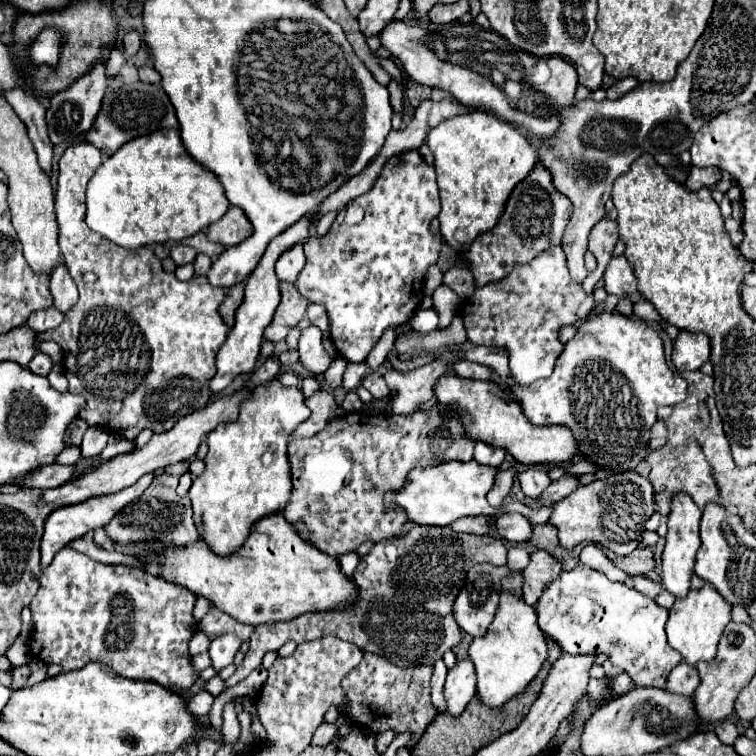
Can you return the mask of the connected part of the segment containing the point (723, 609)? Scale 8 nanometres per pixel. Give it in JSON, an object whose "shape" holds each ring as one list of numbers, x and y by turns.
{"shape":[[705,585,699,591,691,591,691,595,687,595,683,601,675,601,675,605,669,609,667,621,669,645,677,649,683,661,693,667,697,667,699,663,711,663,717,655,721,633,729,621,731,621,731,605,727,605,711,585]]}

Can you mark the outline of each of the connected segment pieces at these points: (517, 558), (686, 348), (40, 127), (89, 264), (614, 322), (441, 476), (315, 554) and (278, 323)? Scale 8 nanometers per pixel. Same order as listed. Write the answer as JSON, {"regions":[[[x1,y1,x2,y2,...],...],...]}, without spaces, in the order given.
{"regions":[[[511,547,509,549,509,559,507,559,507,567,511,571,511,575,523,571,529,565,529,551,525,547]],[[681,331,673,343,673,365,679,371,699,369,711,355,711,343,705,333]],[[11,89,5,99,15,109,15,113,25,121,29,137,35,145,39,165,45,173,51,173,51,157,53,157,53,143,47,135,47,121,45,121,45,107,37,101,37,97,27,97,23,89]],[[87,141,67,147,59,159,59,179,55,213,59,223,59,245,65,265,79,287,79,301,65,313,65,321,37,335,37,341,57,341,65,351,65,373,71,391,87,399,87,407,79,415,87,425,107,429,133,441,141,429,161,433,171,429,183,415,201,409,211,401,207,379,215,375,215,355,223,345,229,327,219,315,225,289,211,287,207,277,195,275,191,281,179,281,173,273,163,271,153,249,125,249,105,237,99,237,85,225,85,187,103,155]],[[597,313,587,317,577,335,565,343,563,353,557,357,557,367,551,377,543,381,535,381,535,385,517,385,511,379,509,369,509,353,503,347,469,347,461,345,467,361,489,365,503,383,517,397,523,415,533,425,567,425,575,437,579,439,579,455,591,459,603,469,611,469,613,473,635,469,647,455,649,429,657,421,659,405,675,405,687,397,687,381,669,369,663,353,663,341,653,327,645,321,625,317,619,313]],[[447,461,435,467,417,467,409,473,407,485,395,495,387,493,387,509,399,505,407,511,409,521,419,525,451,525,453,521,469,515,491,515,491,505,487,503,487,491,493,487,497,467,483,467,477,461]],[[275,513,269,517,263,517,253,525,253,531,245,545,235,553,235,557,215,557,201,539,195,545,187,545,187,549,167,549,165,555,147,559,149,573,155,577,165,577,175,585,183,585,185,589,193,591,195,595,201,595,223,613,231,615,239,623,249,625,261,625,261,623,273,623,273,621,291,621,303,613,319,613,319,611,335,611,335,609,349,609,357,605,359,601,359,587,351,577,347,577,341,571,339,559,335,555,329,555,321,549,315,549,315,545,307,539,303,539,293,523,289,523,283,513]],[[281,283,281,303,275,311,273,321,265,329,265,339,279,343,287,333,305,317,309,301,295,289,293,283]]]}

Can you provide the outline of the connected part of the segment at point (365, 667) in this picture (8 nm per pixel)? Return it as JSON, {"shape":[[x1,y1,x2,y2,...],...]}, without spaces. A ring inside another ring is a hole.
{"shape":[[365,653,363,661,343,681,343,689,347,689,349,697,341,713,371,733,381,733,387,729,393,729,397,733,411,731,413,733,413,741,409,743,411,749,435,717,435,707,431,705,429,699,431,673,433,667,429,665,397,667,375,653]]}

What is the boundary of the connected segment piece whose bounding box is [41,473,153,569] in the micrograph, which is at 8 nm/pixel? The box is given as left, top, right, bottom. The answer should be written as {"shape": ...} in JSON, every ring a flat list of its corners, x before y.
{"shape":[[147,473,143,475,139,481,135,481,131,487,125,487,117,493,109,493,109,495,101,495,101,497,91,497,89,501,83,501,83,503,75,503,75,505,67,505,67,507,59,507,55,509,47,519,45,519,45,533,43,533,43,539,41,539,41,567,45,569,55,553,59,549,63,549,71,539,77,539,81,535,85,535,89,529,97,529,97,527,103,527,107,521,111,521,111,517,115,517,115,513,119,509,123,509,123,505,135,501,135,497,139,497,153,481,153,473]]}

